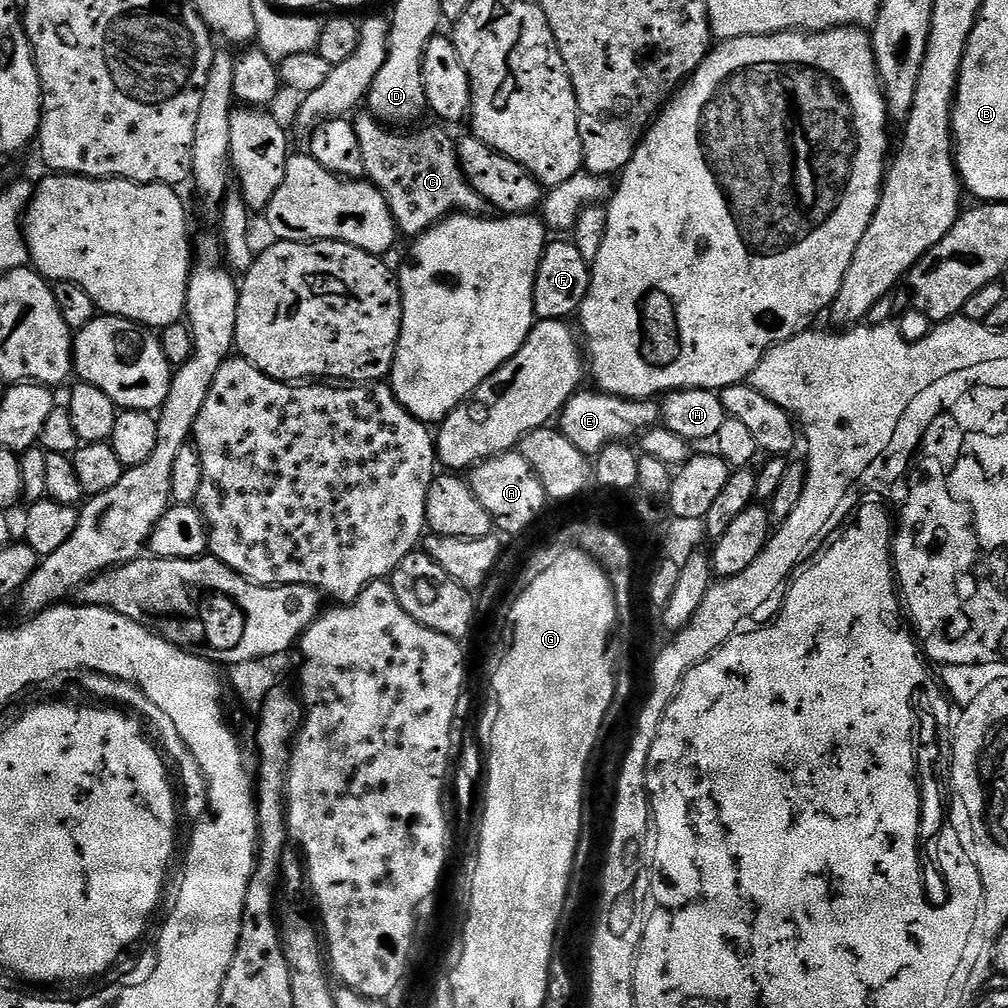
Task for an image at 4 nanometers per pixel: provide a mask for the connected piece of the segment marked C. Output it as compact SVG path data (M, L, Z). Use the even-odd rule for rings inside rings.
M363 114L364 116L357 115L354 123L356 125L356 133L358 134L358 146L362 150L362 163L364 164L364 176L370 181L373 186L386 198L386 202L390 206L390 214L394 218L397 229L401 233L404 232L408 238L415 238L420 236L426 230L430 230L440 220L453 214L480 214L485 211L486 201L476 193L468 184L468 180L464 177L464 172L460 169L460 164L456 158L456 145L453 137L448 137L446 133L440 128L420 128L417 132L408 132L412 130L393 130L391 127L385 126L371 114Z

